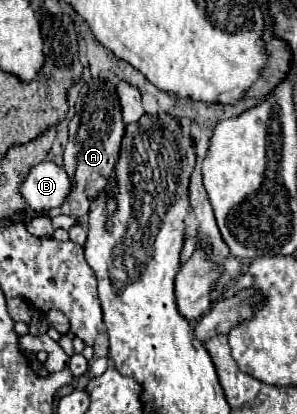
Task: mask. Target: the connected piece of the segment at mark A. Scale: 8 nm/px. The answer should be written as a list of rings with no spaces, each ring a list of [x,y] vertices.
[[[94,79],[92,83],[86,83],[80,89],[78,101],[76,101],[76,113],[72,121],[68,123],[70,139],[64,149],[64,169],[70,171],[72,179],[72,191],[68,199],[62,203],[62,207],[51,209],[48,212],[50,218],[59,215],[70,215],[74,219],[84,219],[90,211],[90,205],[98,193],[106,189],[110,183],[112,169],[118,161],[120,153],[120,141],[124,135],[124,121],[120,113],[120,103],[116,95],[116,87],[108,81]]]

